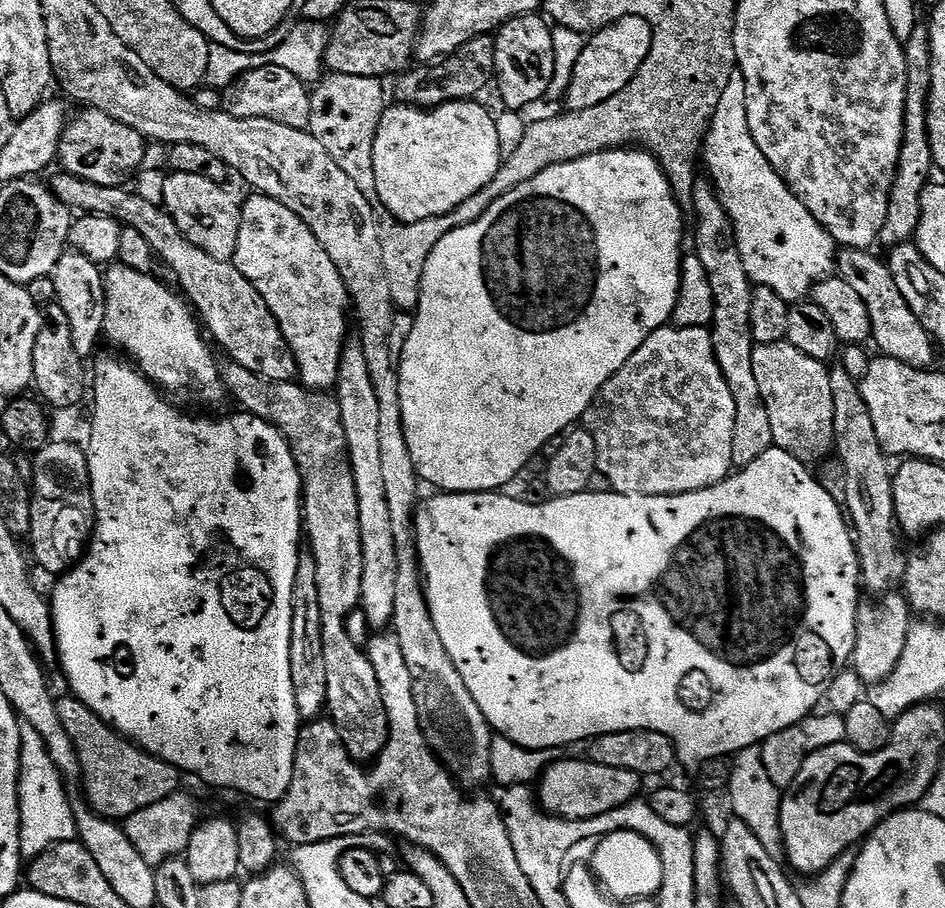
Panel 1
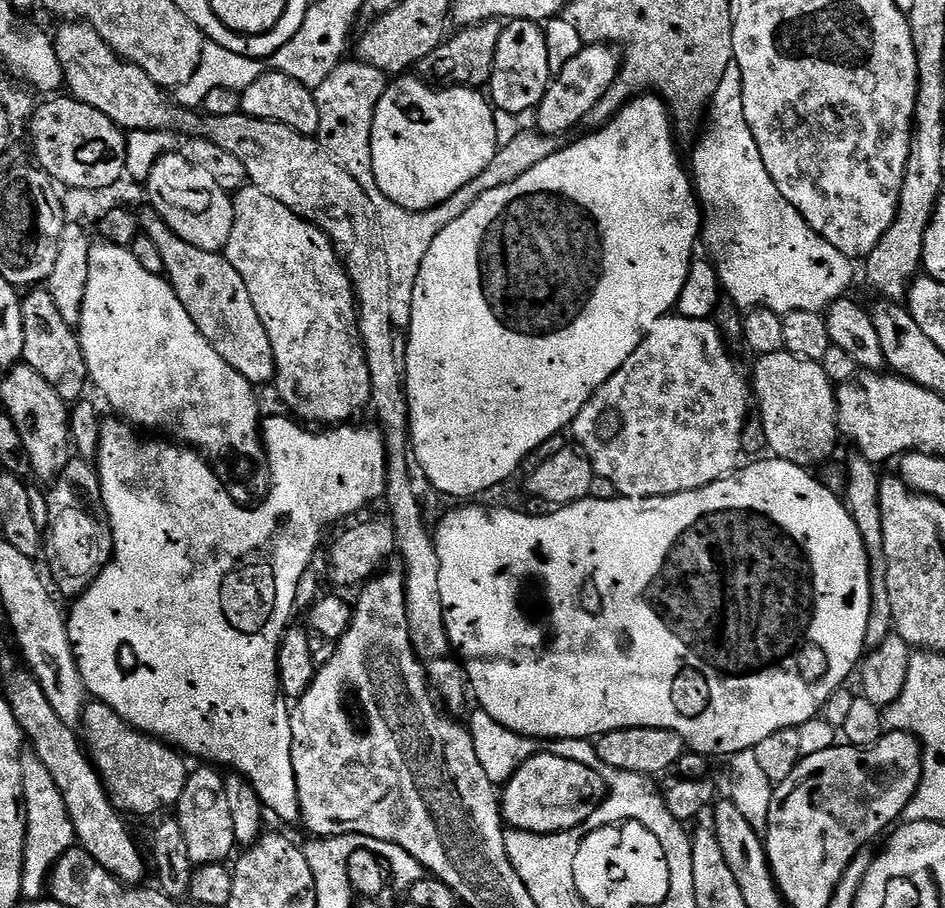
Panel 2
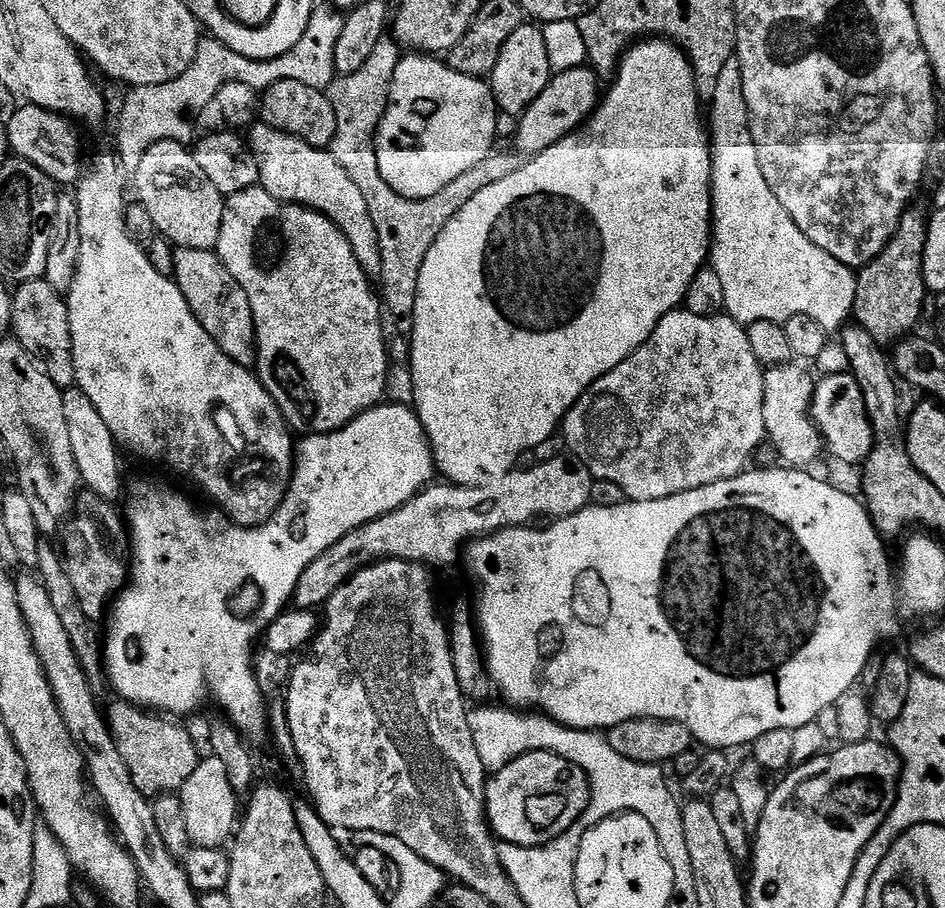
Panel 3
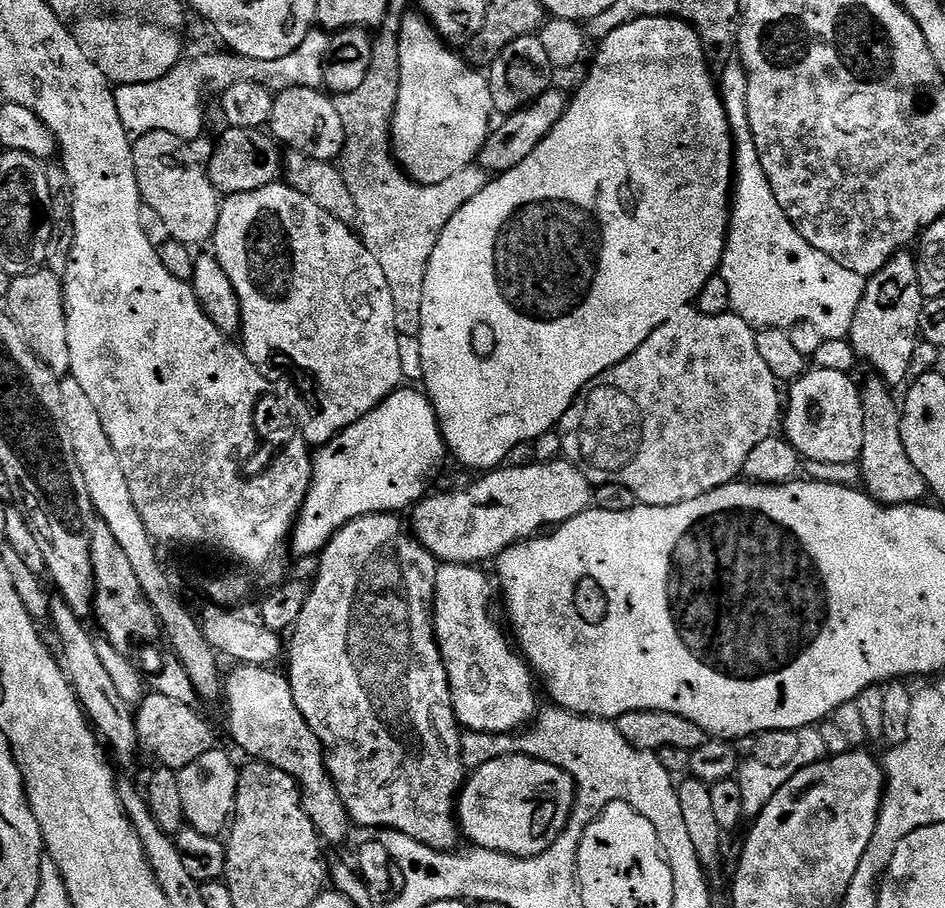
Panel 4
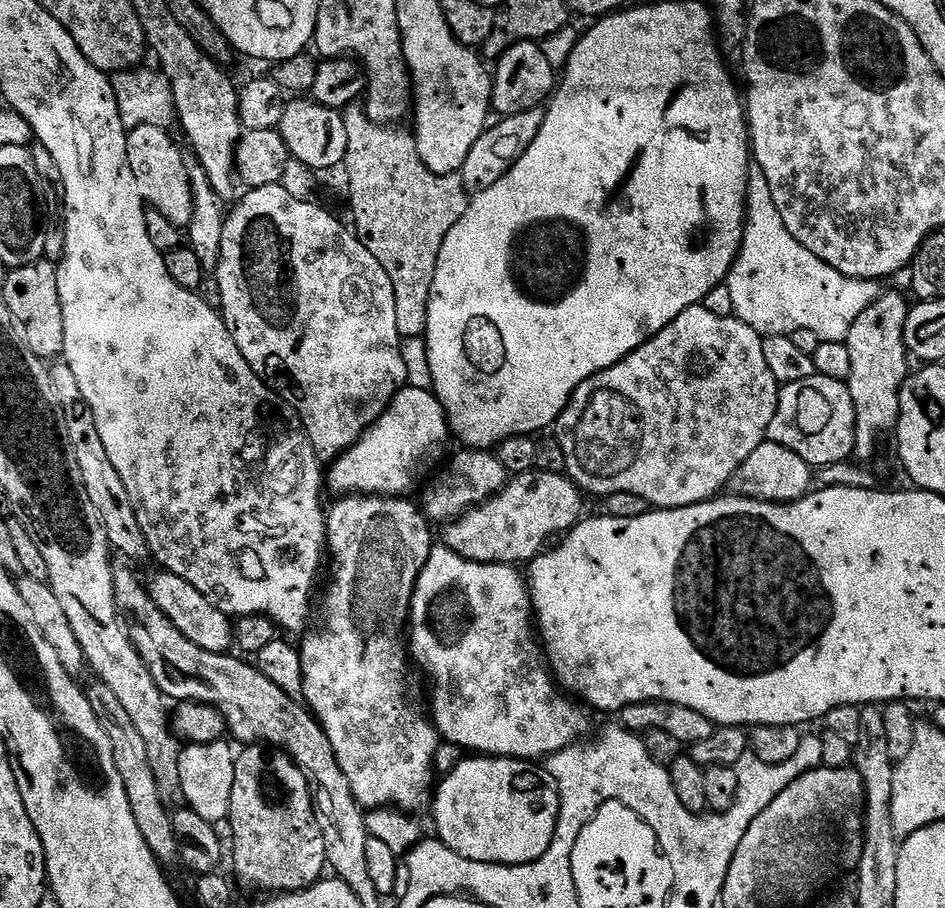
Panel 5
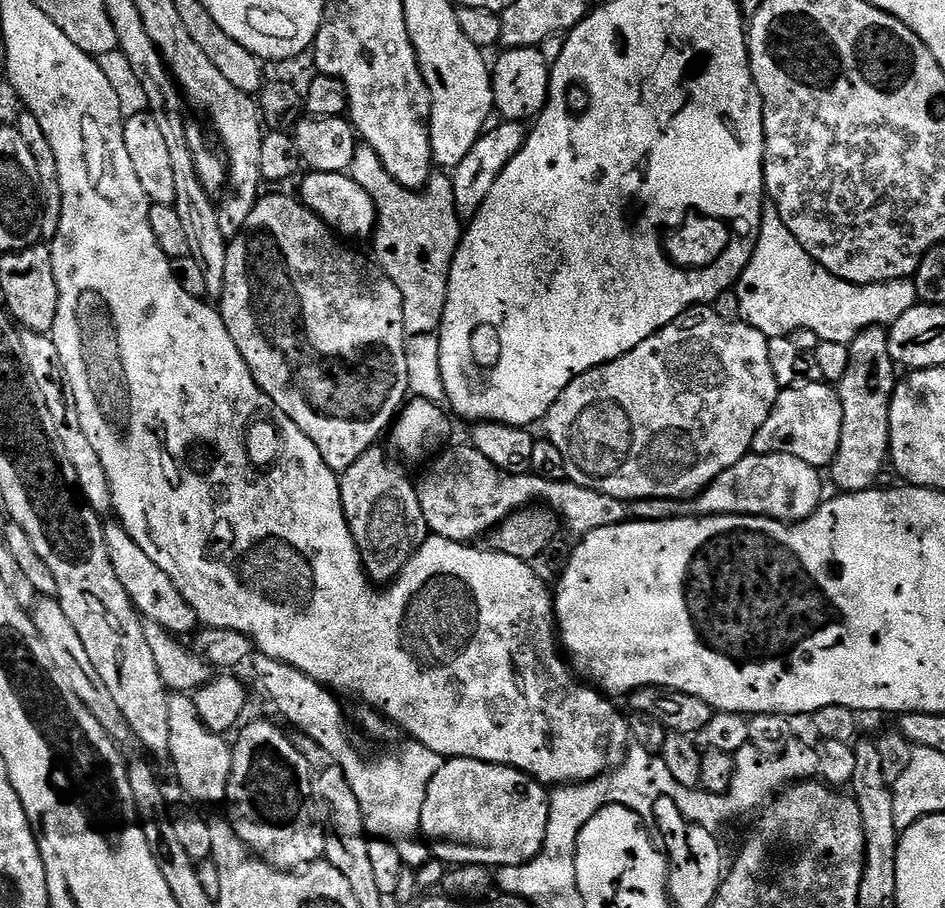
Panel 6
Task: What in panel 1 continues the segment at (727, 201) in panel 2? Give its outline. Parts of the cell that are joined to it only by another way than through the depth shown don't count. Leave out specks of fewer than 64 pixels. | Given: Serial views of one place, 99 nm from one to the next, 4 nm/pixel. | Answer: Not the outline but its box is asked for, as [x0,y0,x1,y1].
[702,70,838,302]

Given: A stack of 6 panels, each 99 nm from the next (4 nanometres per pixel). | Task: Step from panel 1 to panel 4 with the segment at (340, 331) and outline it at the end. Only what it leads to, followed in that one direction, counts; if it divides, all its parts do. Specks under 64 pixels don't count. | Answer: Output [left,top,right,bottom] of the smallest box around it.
[210,182,404,446]

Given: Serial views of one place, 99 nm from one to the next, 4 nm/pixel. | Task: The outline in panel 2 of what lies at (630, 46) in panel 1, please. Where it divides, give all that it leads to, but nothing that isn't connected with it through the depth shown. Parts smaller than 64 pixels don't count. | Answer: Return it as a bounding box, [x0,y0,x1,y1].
[535,44,622,138]

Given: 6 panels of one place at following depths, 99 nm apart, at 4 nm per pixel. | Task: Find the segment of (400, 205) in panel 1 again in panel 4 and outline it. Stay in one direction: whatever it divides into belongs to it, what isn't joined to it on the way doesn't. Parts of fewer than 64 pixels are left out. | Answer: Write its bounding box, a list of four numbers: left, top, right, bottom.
[391,14,494,184]

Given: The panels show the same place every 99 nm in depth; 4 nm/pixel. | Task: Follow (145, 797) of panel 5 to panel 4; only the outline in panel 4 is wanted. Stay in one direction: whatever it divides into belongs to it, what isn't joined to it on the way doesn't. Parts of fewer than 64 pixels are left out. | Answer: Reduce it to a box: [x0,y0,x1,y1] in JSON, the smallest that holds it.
[48,594,138,763]

